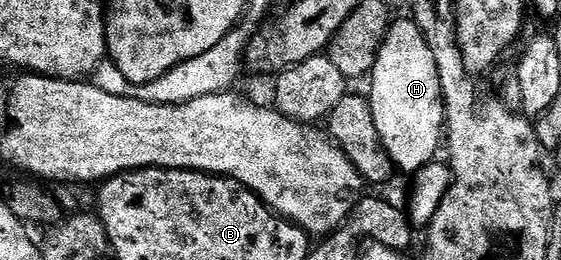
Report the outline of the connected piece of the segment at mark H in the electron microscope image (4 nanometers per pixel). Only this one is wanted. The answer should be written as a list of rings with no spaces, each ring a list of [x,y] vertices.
[[[396,18],[387,30],[369,76],[371,91],[367,93],[367,100],[374,125],[392,164],[407,173],[420,169],[415,175],[411,196],[405,202],[405,210],[416,228],[426,229],[430,227],[433,213],[437,213],[445,193],[451,187],[451,169],[446,162],[431,163],[424,167],[441,147],[446,111],[436,57],[414,18],[406,18]]]

